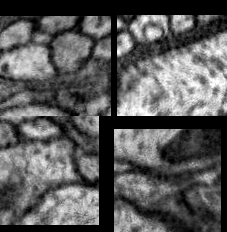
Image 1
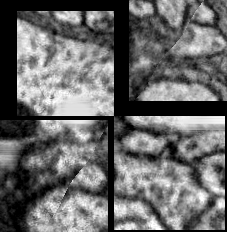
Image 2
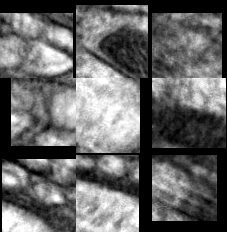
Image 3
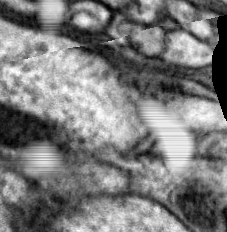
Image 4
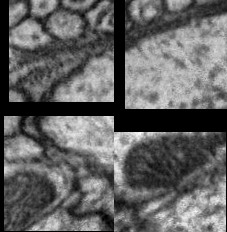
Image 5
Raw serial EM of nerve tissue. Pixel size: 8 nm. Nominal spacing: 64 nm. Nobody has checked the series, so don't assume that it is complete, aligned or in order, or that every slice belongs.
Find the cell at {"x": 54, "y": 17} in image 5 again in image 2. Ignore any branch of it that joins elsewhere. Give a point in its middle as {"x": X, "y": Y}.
{"x": 169, "y": 7}

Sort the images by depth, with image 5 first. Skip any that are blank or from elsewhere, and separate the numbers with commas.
5, 3, 4, 1, 2

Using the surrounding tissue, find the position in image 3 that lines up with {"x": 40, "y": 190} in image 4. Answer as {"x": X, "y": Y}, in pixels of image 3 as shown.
{"x": 191, "y": 178}

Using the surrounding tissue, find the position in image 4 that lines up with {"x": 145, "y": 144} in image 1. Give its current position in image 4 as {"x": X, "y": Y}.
{"x": 68, "y": 121}

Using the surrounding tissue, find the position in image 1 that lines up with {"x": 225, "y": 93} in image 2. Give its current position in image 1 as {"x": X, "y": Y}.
{"x": 1, "y": 113}

